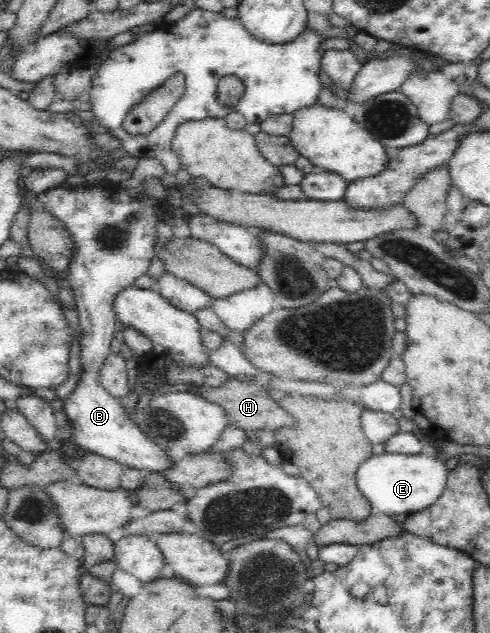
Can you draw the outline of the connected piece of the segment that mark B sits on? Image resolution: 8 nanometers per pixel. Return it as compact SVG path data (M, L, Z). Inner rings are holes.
M105 179L105 181L99 181L99 183L91 182L88 184L86 182L80 187L64 187L63 184L64 183L61 183L61 185L59 186L51 187L45 192L37 192L36 196L37 200L39 200L39 202L41 203L41 209L43 209L44 212L47 212L51 216L55 217L63 226L65 226L65 230L68 232L69 235L71 235L72 241L74 242L74 251L71 257L71 261L69 261L69 265L67 265L67 279L71 284L72 290L74 291L74 296L76 299L76 312L77 314L79 314L79 322L81 324L81 333L78 339L78 342L80 344L79 355L81 373L79 374L79 378L77 380L75 389L73 389L72 393L68 395L67 398L62 400L59 404L63 413L65 413L65 417L67 417L68 419L67 424L71 426L71 434L74 435L72 441L75 442L78 445L78 447L83 447L87 449L87 451L98 454L99 456L113 459L119 464L123 464L125 467L148 472L163 471L163 469L169 469L169 467L171 467L171 465L173 465L174 463L171 461L171 457L167 454L168 451L165 451L163 448L161 448L159 444L147 438L147 436L145 436L145 433L139 430L139 426L135 424L133 418L129 417L129 414L127 414L127 410L125 410L125 408L121 406L120 399L111 396L111 394L107 392L107 390L103 387L103 384L100 382L100 369L102 368L103 362L107 359L107 356L110 354L109 348L114 338L113 333L115 333L116 314L115 311L112 309L111 301L113 301L113 297L115 297L115 295L117 295L119 291L122 291L122 289L125 289L126 287L133 286L135 280L138 277L141 277L142 275L145 275L147 273L147 269L150 263L153 259L156 258L157 255L157 227L159 222L162 221L165 223L165 221L168 219L168 217L166 217L166 210L169 210L170 207L166 206L170 206L170 204L166 200L156 202L147 195L140 198L132 197L132 195L129 192L124 191L120 187L117 181L112 182L108 179Z

